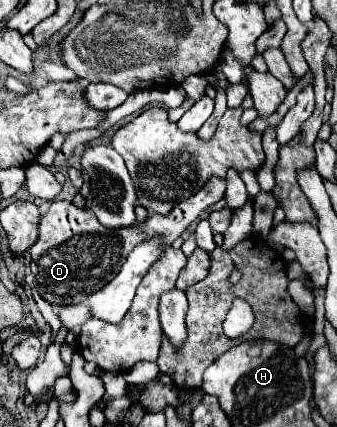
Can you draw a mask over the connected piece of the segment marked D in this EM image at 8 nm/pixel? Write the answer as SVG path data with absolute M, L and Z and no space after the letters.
M211 179L191 199L181 201L167 215L149 213L145 223L123 229L107 229L99 225L97 217L89 209L79 209L71 201L53 201L39 223L39 239L31 247L31 261L35 267L35 287L39 295L51 305L75 305L83 303L91 293L107 285L121 269L127 255L135 245L149 237L163 237L161 245L171 245L181 233L211 205L225 195L225 179Z

